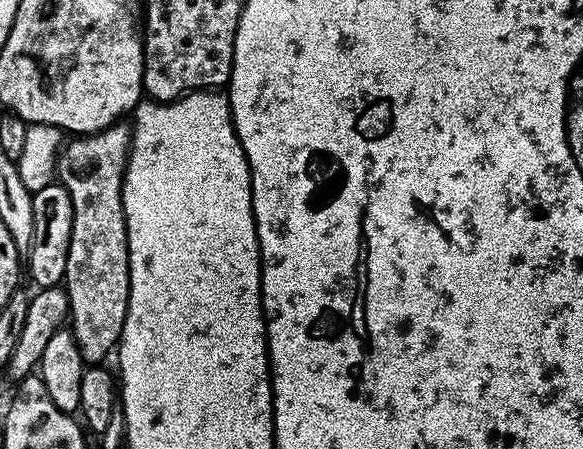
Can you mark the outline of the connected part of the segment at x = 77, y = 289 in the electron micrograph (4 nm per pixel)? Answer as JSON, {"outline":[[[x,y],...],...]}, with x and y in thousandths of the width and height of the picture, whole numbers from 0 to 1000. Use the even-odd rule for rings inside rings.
{"outline":[[[202,269],[156,301],[125,305],[106,325],[94,365],[94,390],[105,414],[115,421],[125,459],[122,537],[115,555],[115,599],[108,641],[118,661],[117,708],[122,735],[136,768],[141,802],[153,813],[173,813],[180,797],[196,788],[208,762],[211,724],[221,677],[221,530],[214,499],[214,468],[208,414],[214,401],[214,363],[221,354],[225,283],[220,272]]]}

